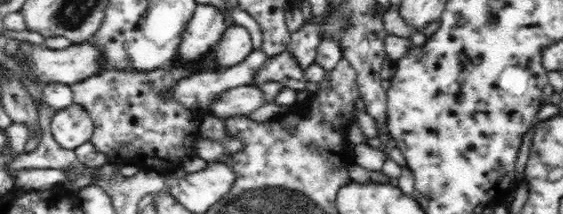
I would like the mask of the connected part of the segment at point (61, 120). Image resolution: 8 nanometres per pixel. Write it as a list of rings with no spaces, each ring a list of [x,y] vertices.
[[[72,102],[56,111],[50,127],[56,142],[73,151],[84,142],[91,141],[94,124],[84,106]]]

